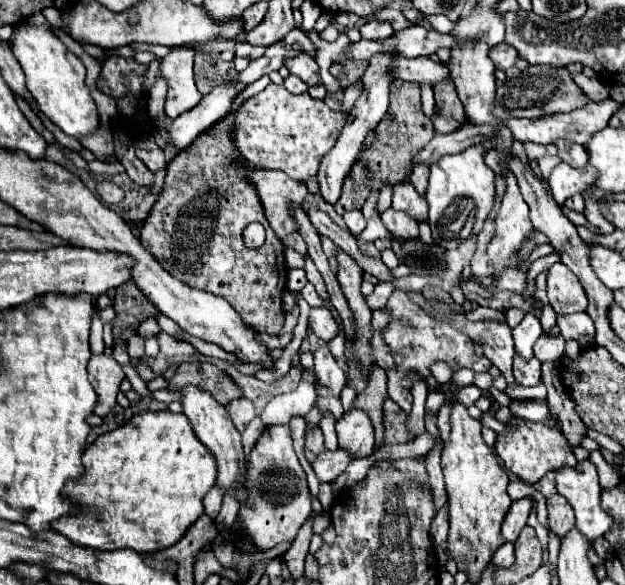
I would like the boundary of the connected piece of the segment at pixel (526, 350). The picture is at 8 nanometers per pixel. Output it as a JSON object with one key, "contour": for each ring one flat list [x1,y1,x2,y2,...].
{"contour":[[533,297,533,309,527,311,525,317,523,317,523,321,513,329,515,351,517,351,521,357,525,357,525,359,533,357,533,343,535,343,535,341,539,339,539,335,543,333,541,323,539,323,539,319,537,319,537,315,535,315,535,311,541,309,542,306,542,302,537,297]]}

